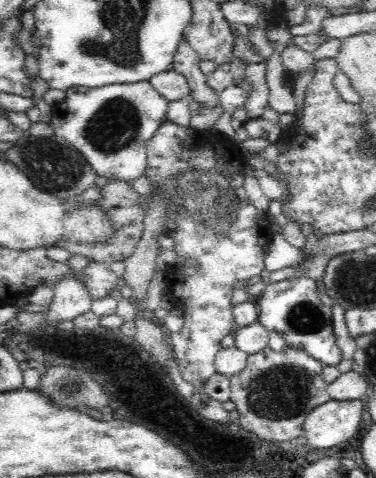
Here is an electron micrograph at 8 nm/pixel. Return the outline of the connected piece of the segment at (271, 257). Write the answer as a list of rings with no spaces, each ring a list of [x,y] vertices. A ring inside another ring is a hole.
[[[274,233],[265,248],[264,269],[270,273],[294,267],[306,260],[303,249],[289,244],[281,233]]]

